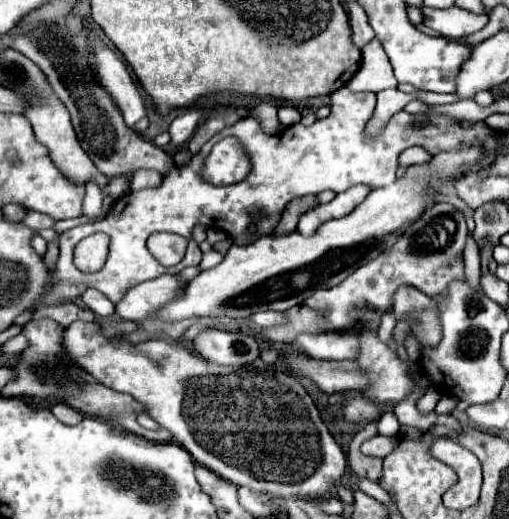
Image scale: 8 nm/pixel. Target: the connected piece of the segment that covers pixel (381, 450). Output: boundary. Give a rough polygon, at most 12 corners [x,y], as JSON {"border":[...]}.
{"border":[[377,436],[363,442],[361,452],[385,458],[399,436]]}

